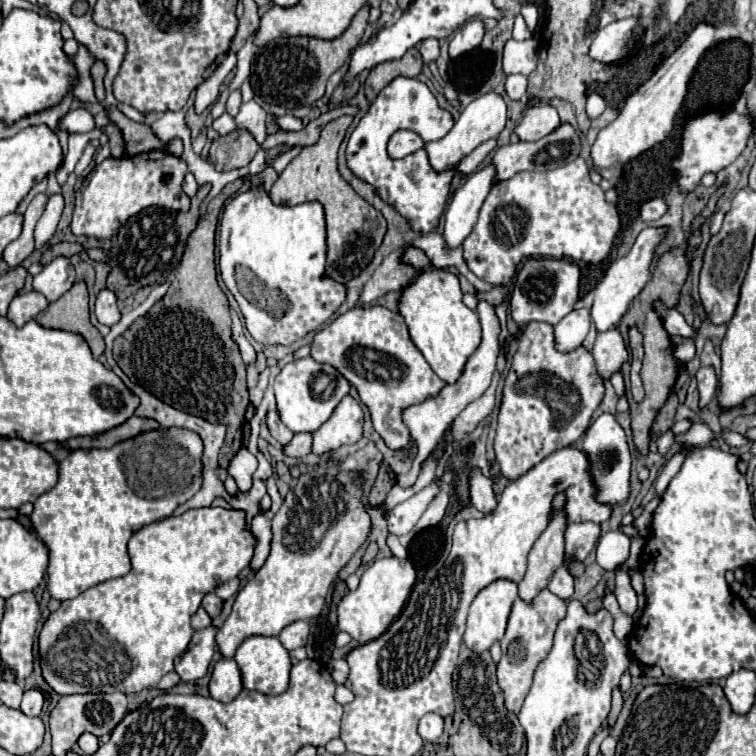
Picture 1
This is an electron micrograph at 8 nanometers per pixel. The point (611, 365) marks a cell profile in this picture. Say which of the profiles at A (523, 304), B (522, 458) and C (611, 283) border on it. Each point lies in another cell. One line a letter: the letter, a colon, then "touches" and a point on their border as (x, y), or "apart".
A: apart
B: touches (595, 367)
C: touches (608, 329)

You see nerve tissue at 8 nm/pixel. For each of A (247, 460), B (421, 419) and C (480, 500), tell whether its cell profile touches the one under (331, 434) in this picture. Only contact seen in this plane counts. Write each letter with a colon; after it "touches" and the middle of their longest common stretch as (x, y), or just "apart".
A: apart
B: apart
C: apart

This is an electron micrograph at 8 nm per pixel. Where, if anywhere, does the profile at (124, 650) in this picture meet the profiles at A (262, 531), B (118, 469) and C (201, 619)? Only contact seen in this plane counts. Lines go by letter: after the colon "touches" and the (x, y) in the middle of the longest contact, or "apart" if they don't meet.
A: touches (255, 545)
B: touches (129, 558)
C: touches (191, 617)

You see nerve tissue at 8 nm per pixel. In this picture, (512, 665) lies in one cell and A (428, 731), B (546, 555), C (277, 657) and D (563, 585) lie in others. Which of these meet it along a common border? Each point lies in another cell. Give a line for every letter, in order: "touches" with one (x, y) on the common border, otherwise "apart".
A: apart
B: touches (533, 599)
C: apart
D: touches (556, 595)

